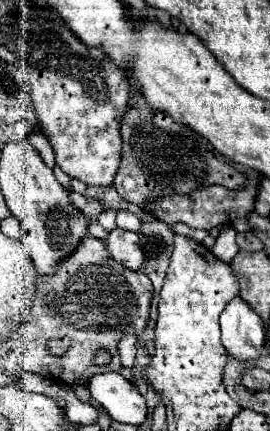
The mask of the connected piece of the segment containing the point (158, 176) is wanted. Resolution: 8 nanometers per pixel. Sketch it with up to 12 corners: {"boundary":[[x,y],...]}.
{"boundary":[[127,75],[115,189],[147,203],[209,185],[243,189],[195,133],[159,129]]}

